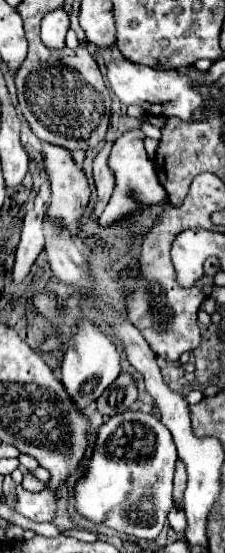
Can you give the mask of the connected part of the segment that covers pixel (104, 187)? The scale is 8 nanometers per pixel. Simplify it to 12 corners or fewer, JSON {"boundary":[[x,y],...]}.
{"boundary":[[112,145],[94,157],[96,203],[92,217],[98,219],[112,195],[108,153]]}

